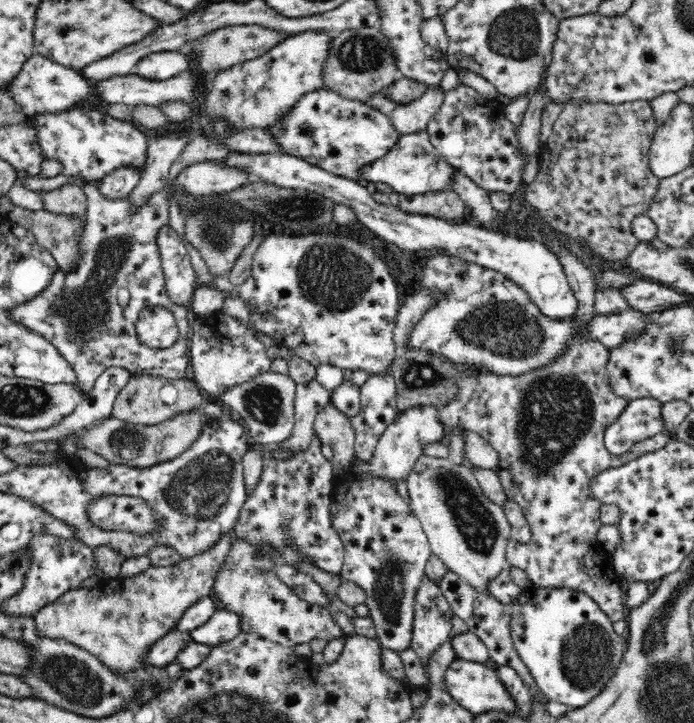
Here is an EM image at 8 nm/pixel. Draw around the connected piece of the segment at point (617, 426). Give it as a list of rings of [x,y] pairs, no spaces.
[[[639,398],[628,401],[626,408],[618,414],[614,422],[610,426],[606,426],[604,430],[603,442],[605,448],[612,455],[620,455],[628,453],[638,442],[645,441],[646,438],[657,437],[657,434],[664,430],[664,423],[662,423],[662,413],[660,413],[662,403],[652,398]]]

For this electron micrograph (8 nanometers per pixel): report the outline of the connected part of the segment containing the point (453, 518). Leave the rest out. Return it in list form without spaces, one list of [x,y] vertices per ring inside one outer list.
[[[425,453],[420,455],[406,478],[406,486],[410,498],[408,503],[410,510],[422,525],[431,552],[438,556],[450,571],[454,571],[459,578],[468,582],[470,587],[486,594],[487,583],[508,568],[506,546],[512,538],[510,538],[510,525],[504,509],[482,492],[470,464],[466,462],[457,464],[455,460],[449,458],[442,460]]]

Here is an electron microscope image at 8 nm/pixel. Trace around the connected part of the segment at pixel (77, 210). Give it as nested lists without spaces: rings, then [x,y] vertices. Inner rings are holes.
[[[66,183],[57,190],[42,191],[43,209],[56,214],[86,217],[87,196],[78,184]]]

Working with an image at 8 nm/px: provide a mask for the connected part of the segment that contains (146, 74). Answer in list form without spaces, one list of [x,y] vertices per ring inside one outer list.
[[[182,50],[152,53],[140,59],[138,74],[151,81],[165,81],[188,69],[188,59]]]

